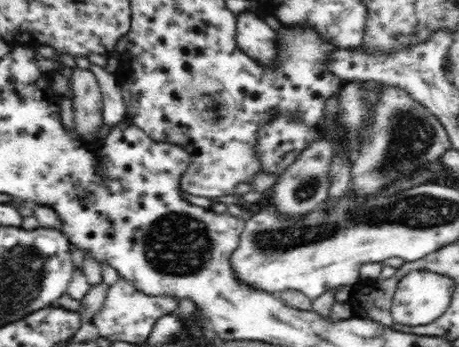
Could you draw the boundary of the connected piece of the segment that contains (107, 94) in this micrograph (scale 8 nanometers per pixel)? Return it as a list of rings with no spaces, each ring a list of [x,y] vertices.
[[[90,63],[89,69],[96,75],[103,100],[103,123],[112,127],[126,118],[126,105],[115,74]]]

